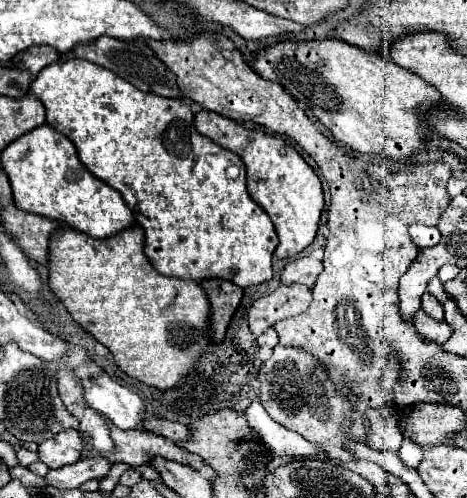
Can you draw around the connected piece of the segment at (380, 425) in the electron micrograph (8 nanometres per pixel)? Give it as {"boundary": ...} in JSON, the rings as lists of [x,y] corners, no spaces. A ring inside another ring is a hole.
{"boundary":[[[383,407],[383,409],[367,408],[365,415],[373,425],[373,435],[366,444],[375,443],[373,449],[377,451],[397,453],[403,441],[403,435],[397,427],[397,413],[391,407]]]}

